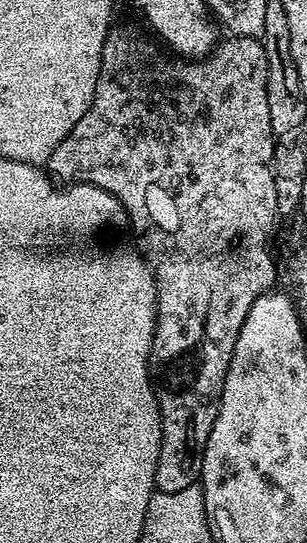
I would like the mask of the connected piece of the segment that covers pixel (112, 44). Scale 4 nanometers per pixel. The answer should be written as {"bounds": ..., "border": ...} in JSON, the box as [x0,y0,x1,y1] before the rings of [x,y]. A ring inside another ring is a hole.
{"bounds":[47,26,279,493],"border":[[[110,26],[109,34],[105,36],[101,54],[101,72],[97,78],[91,105],[87,113],[79,117],[75,129],[71,129],[71,133],[67,133],[67,137],[63,137],[59,145],[55,145],[47,167],[54,176],[57,174],[61,178],[58,180],[66,184],[93,183],[99,189],[115,196],[123,205],[126,217],[129,218],[129,226],[135,236],[136,246],[145,256],[145,261],[153,272],[153,279],[157,283],[157,324],[153,334],[153,344],[149,350],[149,373],[157,392],[157,404],[161,410],[161,448],[155,469],[155,488],[163,493],[179,493],[179,489],[187,489],[200,480],[207,437],[211,437],[211,425],[215,425],[215,417],[221,404],[223,381],[227,377],[227,369],[231,365],[235,341],[243,329],[243,321],[247,321],[247,313],[251,313],[251,305],[255,305],[255,301],[261,295],[270,294],[274,290],[273,282],[276,284],[279,279],[275,259],[269,256],[269,238],[273,235],[273,226],[279,222],[276,178],[273,168],[275,136],[271,129],[271,113],[267,110],[267,89],[265,88],[267,53],[260,39],[248,39],[242,35],[225,37],[208,55],[196,61],[190,61],[184,57],[170,57],[159,46],[156,38],[142,31],[137,27]]]}

